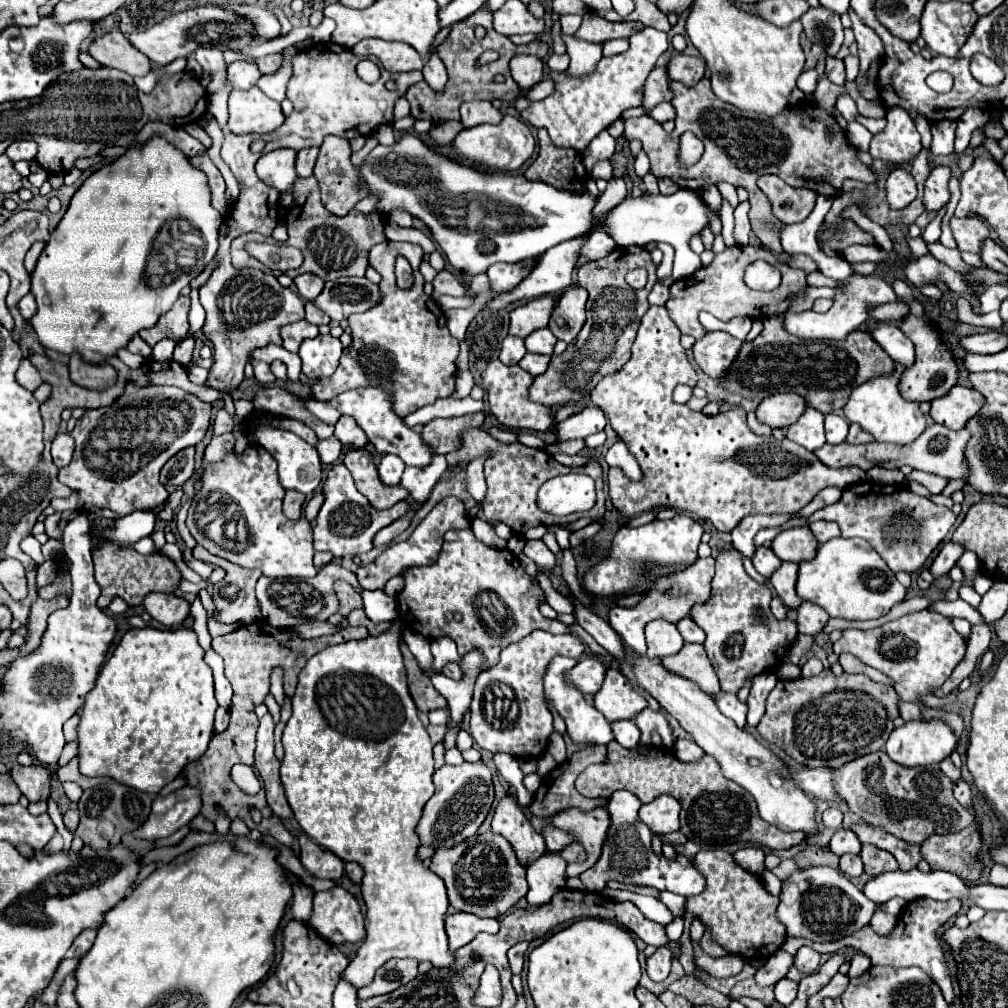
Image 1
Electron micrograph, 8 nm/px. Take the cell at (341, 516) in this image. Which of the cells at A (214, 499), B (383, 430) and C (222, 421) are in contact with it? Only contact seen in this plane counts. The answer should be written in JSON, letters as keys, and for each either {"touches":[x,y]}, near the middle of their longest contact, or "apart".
{"A":{"touches":[312,540]},"B":"apart","C":"apart"}

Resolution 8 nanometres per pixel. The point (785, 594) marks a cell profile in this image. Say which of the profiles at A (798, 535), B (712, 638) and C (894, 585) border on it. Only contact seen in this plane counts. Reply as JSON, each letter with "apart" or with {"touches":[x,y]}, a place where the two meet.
{"A":{"touches":[791,562]},"B":{"touches":[771,588]},"C":{"touches":[796,584]}}

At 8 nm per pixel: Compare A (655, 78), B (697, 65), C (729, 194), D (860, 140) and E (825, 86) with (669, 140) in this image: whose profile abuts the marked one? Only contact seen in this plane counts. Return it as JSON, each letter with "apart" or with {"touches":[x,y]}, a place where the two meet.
{"A":{"touches":[671,90]},"B":{"touches":[686,84]},"C":{"touches":[728,183]},"D":{"touches":[851,143]},"E":{"touches":[824,109]}}

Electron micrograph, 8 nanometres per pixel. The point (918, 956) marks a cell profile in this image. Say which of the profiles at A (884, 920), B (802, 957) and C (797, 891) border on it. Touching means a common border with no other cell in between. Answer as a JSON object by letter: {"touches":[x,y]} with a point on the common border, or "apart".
{"A":{"touches":[884,934]},"B":{"touches":[814,950]},"C":{"touches":[841,937]}}

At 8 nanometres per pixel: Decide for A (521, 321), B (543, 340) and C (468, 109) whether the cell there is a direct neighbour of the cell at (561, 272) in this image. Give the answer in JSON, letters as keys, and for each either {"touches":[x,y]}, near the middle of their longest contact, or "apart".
{"A":{"touches":[543,295]},"B":"apart","C":"apart"}

